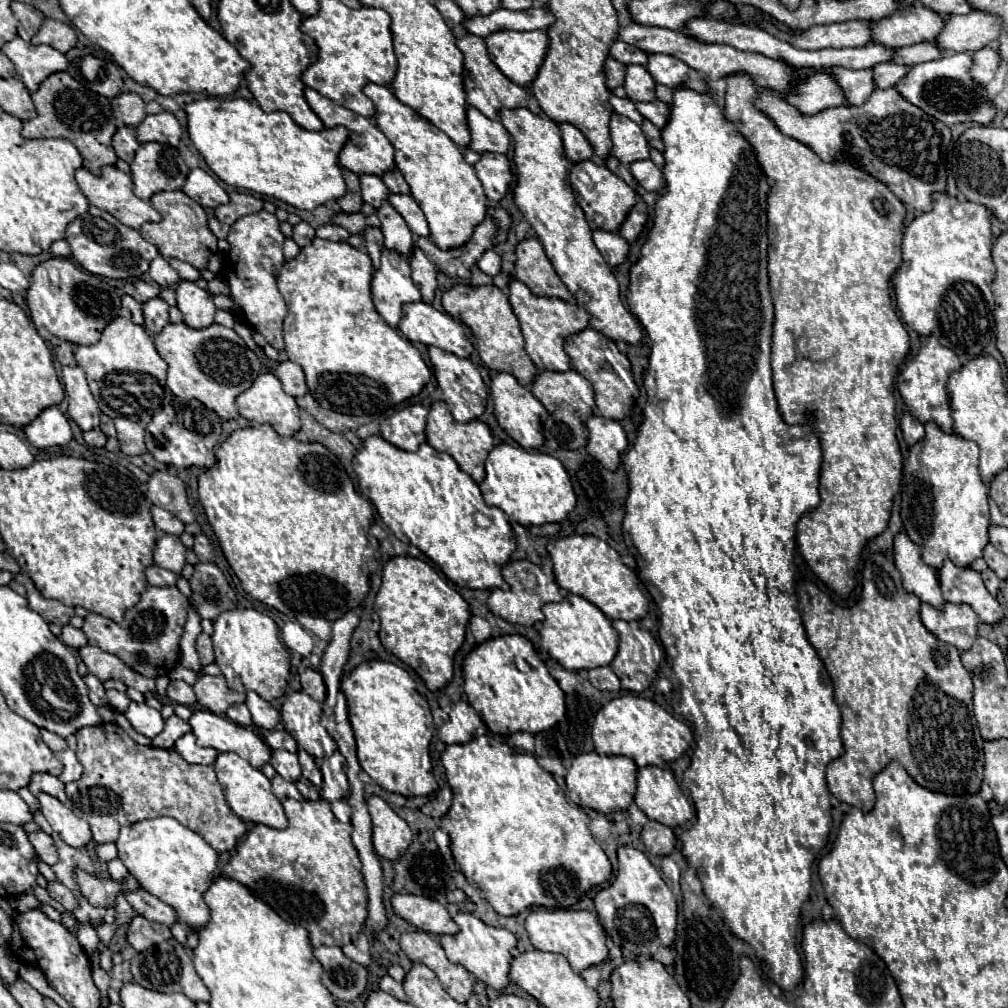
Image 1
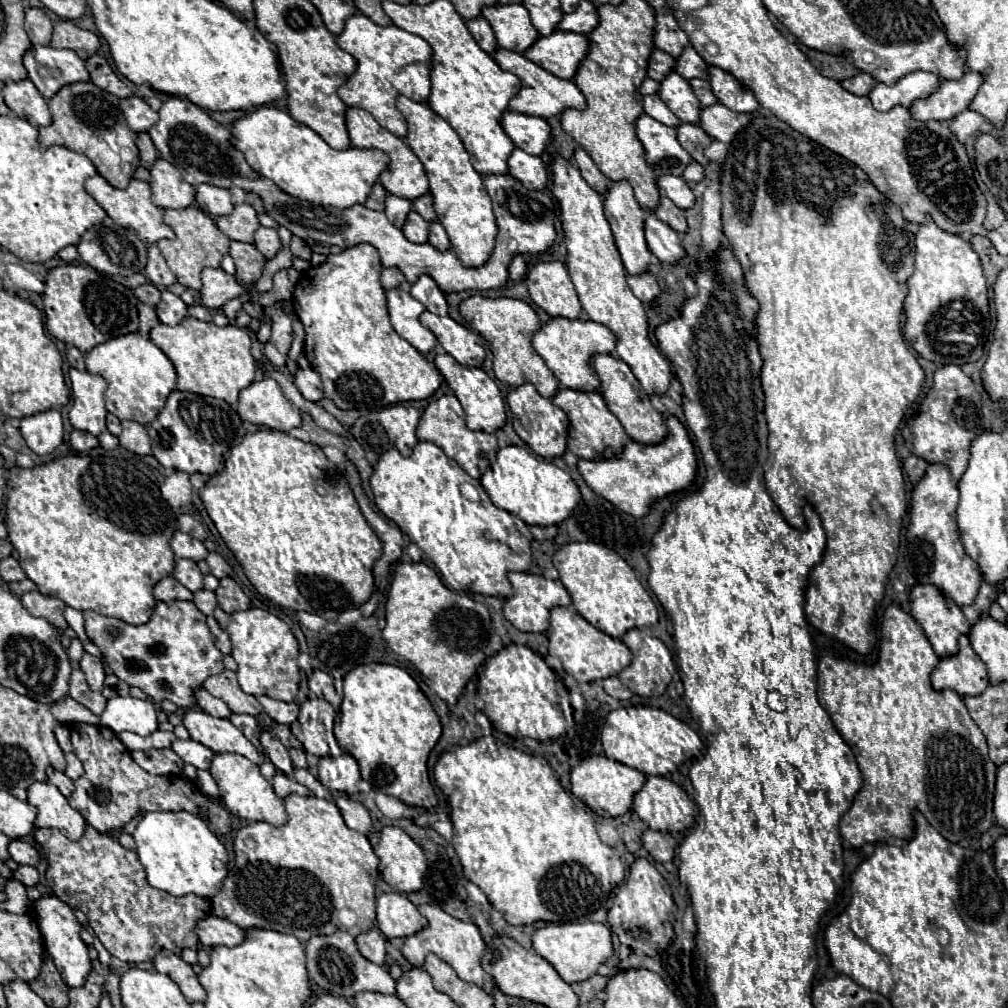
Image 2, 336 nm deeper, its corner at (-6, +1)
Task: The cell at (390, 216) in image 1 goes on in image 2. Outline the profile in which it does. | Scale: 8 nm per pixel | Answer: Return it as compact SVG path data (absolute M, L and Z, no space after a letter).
M414 210L408 214L402 232L410 242L416 242L416 244L428 242L428 222Z

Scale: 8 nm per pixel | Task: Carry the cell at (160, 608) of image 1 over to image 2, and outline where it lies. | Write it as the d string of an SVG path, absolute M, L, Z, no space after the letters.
M156 602L154 614L144 626L130 626L94 610L86 610L84 620L88 638L100 648L112 672L122 682L144 690L154 702L170 700L184 710L192 708L196 704L194 692L202 682L224 670L222 652L214 644L206 616L194 602Z

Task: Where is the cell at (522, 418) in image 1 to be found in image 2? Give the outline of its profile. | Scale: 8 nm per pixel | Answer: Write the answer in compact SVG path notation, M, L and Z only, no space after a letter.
M522 384L508 394L508 406L514 416L516 434L542 458L558 458L566 452L568 440L568 416L564 410L554 406L548 398L542 398L532 384Z

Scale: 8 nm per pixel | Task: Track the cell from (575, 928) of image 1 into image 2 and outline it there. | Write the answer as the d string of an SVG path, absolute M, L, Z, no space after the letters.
M598 922L546 924L534 932L532 946L534 946L536 954L540 954L544 960L548 960L554 966L554 970L562 976L562 980L568 984L582 982L582 980L594 976L598 966L604 964L614 952L610 928L606 924L598 924Z

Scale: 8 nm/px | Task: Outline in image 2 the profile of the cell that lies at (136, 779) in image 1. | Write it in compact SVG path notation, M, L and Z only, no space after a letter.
M70 724L70 738L74 744L74 754L84 764L84 776L76 780L76 790L72 792L70 806L78 810L90 826L98 832L110 832L124 828L140 810L186 810L198 814L198 806L206 806L210 810L208 826L220 836L230 830L228 810L212 798L204 798L196 786L182 776L152 776L142 770L126 750L126 746L118 740L110 728L94 726L94 724Z

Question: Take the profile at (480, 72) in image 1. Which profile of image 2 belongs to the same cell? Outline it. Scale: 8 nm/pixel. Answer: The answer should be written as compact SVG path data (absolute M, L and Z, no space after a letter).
M502 48L496 50L494 54L496 64L502 70L508 70L512 74L516 74L522 80L522 90L520 94L516 94L510 100L510 110L520 112L520 114L528 114L528 116L540 116L540 118L550 118L550 116L560 116L564 110L568 108L576 108L576 110L584 110L586 108L586 98L580 92L580 88L572 82L572 80L562 80L550 72L546 72L544 68L540 68L538 64L530 62L528 58L524 58L522 54L516 52L506 52Z

